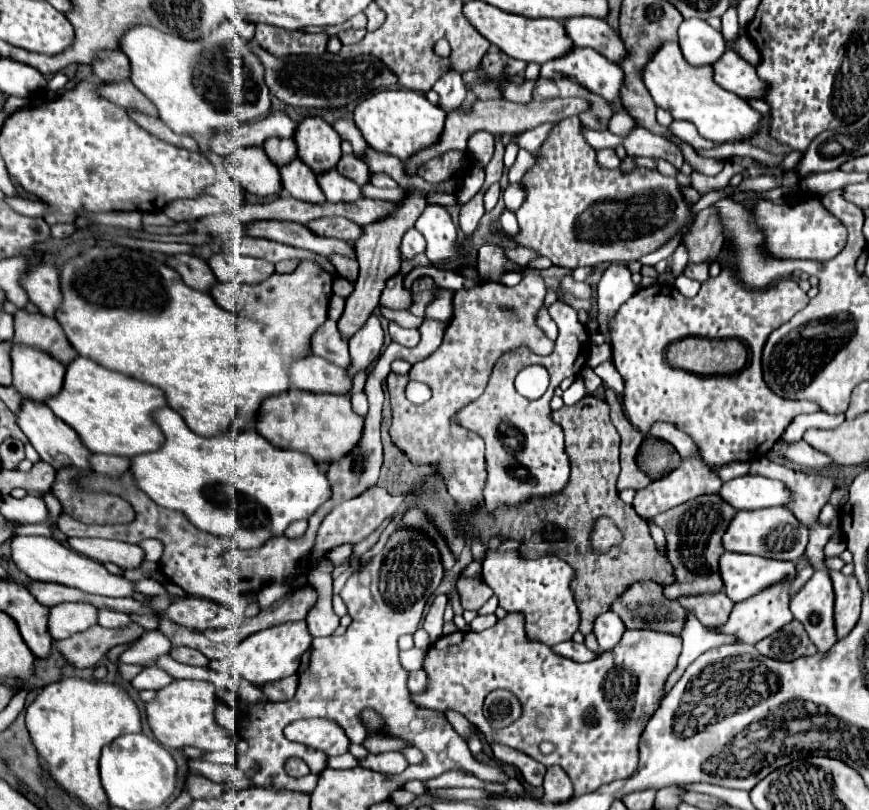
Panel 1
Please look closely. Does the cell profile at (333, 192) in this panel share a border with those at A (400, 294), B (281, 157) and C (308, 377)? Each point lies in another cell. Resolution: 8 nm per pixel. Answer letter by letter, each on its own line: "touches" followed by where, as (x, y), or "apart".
A: apart
B: apart
C: apart

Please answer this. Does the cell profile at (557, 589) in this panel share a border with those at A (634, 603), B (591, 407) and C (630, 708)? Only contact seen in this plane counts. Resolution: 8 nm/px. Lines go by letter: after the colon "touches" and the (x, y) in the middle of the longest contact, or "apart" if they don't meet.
A: apart
B: touches (570, 582)
C: touches (525, 629)

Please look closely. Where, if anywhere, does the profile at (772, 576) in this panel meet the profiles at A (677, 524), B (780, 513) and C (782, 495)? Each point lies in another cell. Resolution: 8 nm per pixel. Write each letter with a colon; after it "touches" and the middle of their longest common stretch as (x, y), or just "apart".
A: touches (719, 570)
B: touches (761, 556)
C: apart

